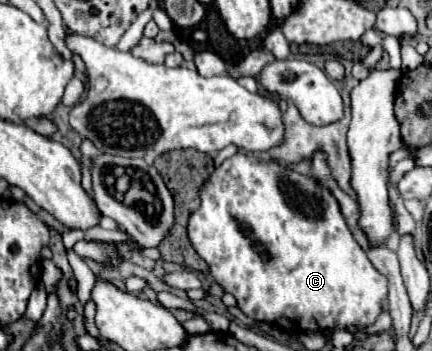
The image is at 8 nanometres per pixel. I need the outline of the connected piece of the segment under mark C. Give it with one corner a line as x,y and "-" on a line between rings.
235,154
235,156
227,158
219,168
215,168
211,178
207,180
205,188
201,190
201,206
189,216
187,230
189,230
189,240
191,240
193,248
207,262
213,280
225,292
233,294
235,300
237,300
237,306
241,308
241,312
245,316
253,318
253,320
277,324
279,328
293,330
293,332
345,330
349,326
365,328
365,326
371,326
377,320
377,316
383,312
383,308
387,304
387,278
371,264
371,260
367,258
363,248
351,236
351,230
347,228
347,224
343,220
343,214
339,212
339,204
335,204
335,198
331,196
331,192
327,192
327,188
323,188
321,184
315,184
315,180
307,180
305,174
301,174
297,170
289,170
289,168
277,164
277,160
273,160
273,158

